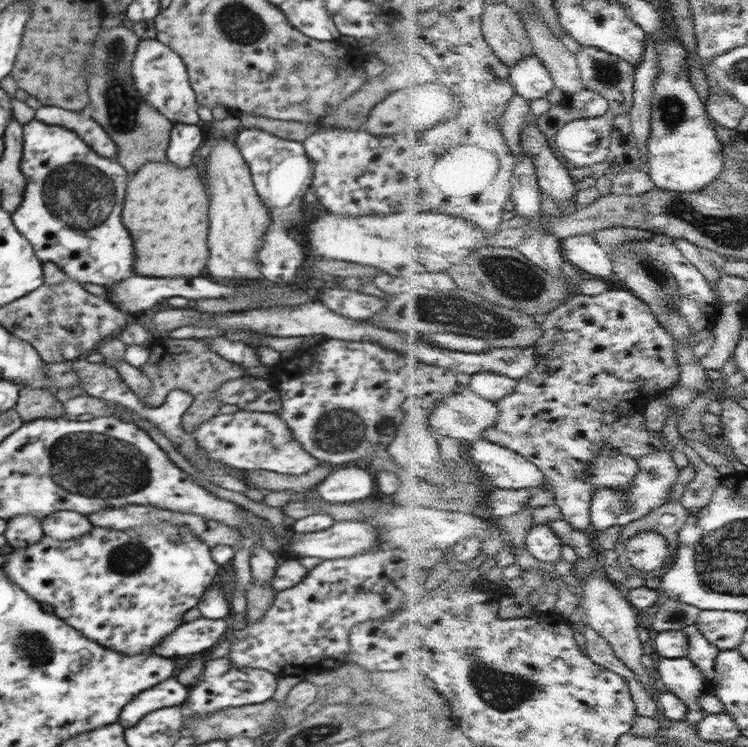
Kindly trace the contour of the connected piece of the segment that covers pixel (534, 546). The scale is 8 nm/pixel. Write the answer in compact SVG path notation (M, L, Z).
M536 525L530 530L527 540L527 550L537 560L546 563L562 561L565 541L554 532L550 525Z

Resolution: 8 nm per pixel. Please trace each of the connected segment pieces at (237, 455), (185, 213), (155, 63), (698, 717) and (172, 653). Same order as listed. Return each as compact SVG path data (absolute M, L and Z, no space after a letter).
M242 411L231 414L220 413L199 424L192 434L199 448L203 449L212 460L223 462L242 471L269 470L293 477L310 472L318 464L322 464L315 456L304 450L304 447L293 437L289 426L276 414L247 414Z
M170 161L164 164L148 162L144 164L134 178L128 182L126 202L122 212L122 222L130 230L134 248L136 248L136 274L150 274L154 278L176 278L176 276L198 276L208 262L208 196L204 184L194 166L176 168Z
M141 40L134 53L130 67L132 82L136 92L157 112L161 112L168 120L182 124L201 124L198 116L197 98L190 83L184 61L168 46L158 40Z
M657 656L656 661L661 678L668 690L684 700L691 708L686 719L699 728L699 724L708 715L700 699L701 696L705 696L711 686L711 683L706 680L704 671L690 657Z
M199 617L194 622L183 622L170 637L153 648L153 654L164 658L198 654L218 643L226 629L224 619Z

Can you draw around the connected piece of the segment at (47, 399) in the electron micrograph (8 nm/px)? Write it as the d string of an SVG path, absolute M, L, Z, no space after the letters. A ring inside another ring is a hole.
M22 386L14 409L24 422L37 418L65 416L64 403L62 404L48 389Z

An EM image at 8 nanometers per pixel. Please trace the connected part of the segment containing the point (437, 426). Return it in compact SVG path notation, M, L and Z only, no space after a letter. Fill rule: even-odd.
M461 384L461 390L442 402L432 410L431 425L435 434L448 444L461 439L470 440L474 443L486 439L489 428L493 428L501 418L501 408L497 402L480 396L469 384Z

